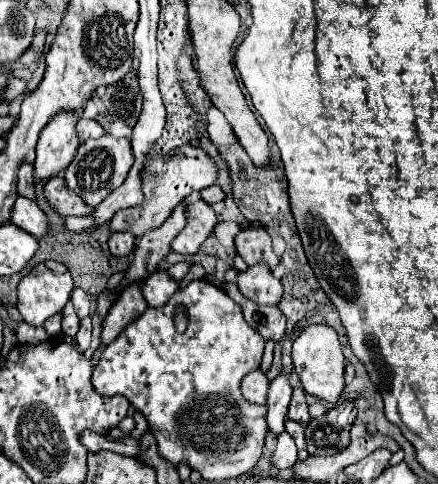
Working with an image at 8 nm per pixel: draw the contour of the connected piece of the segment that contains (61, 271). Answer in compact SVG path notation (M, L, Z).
M54 260L36 264L18 284L18 312L22 320L36 328L42 326L52 314L60 312L66 306L66 302L70 300L72 288L74 288L72 276L64 264L54 262Z

